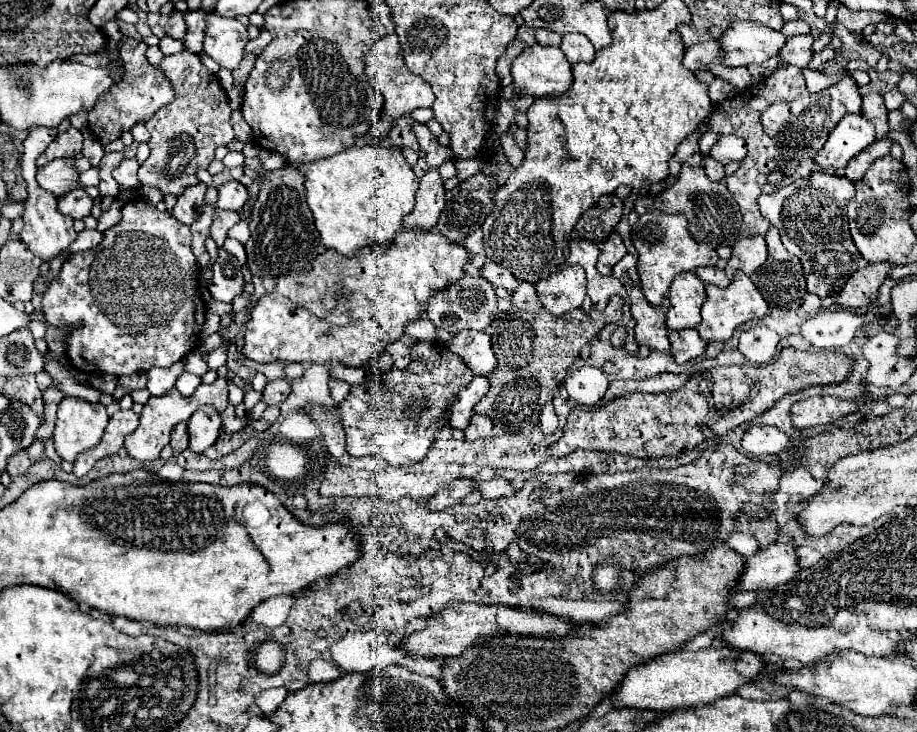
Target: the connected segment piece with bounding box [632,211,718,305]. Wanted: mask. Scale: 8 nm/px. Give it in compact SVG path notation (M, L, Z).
M648 211L640 215L638 223L632 225L632 245L638 253L638 275L640 275L642 291L650 305L662 303L672 279L678 273L694 271L702 265L718 263L718 253L710 245L698 243L690 237L684 215L662 215L658 211Z

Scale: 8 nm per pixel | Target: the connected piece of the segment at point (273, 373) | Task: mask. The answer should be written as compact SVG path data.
M242 359L242 363L248 369L254 369L256 373L264 373L268 381L274 381L274 379L282 379L284 377L284 365L282 363L266 363L266 365L260 365L260 363L252 363L250 359Z

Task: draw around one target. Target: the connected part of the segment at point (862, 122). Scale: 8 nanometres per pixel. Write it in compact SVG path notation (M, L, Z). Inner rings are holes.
M844 115L842 121L830 133L826 145L826 155L818 155L816 163L820 167L846 167L848 161L862 149L876 141L874 125L864 119L864 115Z

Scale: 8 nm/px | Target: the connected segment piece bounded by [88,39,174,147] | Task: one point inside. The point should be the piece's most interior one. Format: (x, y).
(144, 90)

